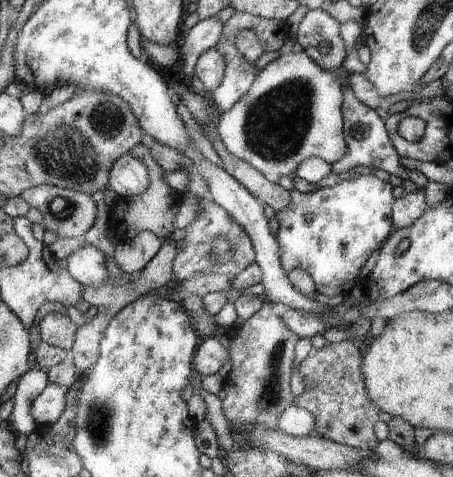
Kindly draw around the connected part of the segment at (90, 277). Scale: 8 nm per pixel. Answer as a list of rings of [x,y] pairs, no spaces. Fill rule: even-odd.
[[[81,246],[68,256],[67,272],[84,286],[102,286],[110,281],[106,269],[106,256],[94,246]]]

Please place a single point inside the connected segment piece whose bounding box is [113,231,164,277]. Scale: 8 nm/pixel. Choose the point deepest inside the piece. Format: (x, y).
(131, 256)

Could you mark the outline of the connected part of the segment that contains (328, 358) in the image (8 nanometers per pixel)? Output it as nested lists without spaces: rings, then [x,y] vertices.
[[[350,339],[338,343],[327,341],[320,350],[313,350],[298,364],[298,373],[304,380],[305,390],[294,400],[294,405],[316,414],[312,435],[359,450],[376,449],[374,424],[380,418],[380,409],[370,399],[362,374],[362,354]]]

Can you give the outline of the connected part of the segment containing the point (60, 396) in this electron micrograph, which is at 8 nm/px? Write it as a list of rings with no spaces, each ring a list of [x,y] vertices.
[[[48,384],[46,389],[32,402],[30,412],[39,427],[52,425],[60,420],[66,407],[68,388],[58,384]]]

